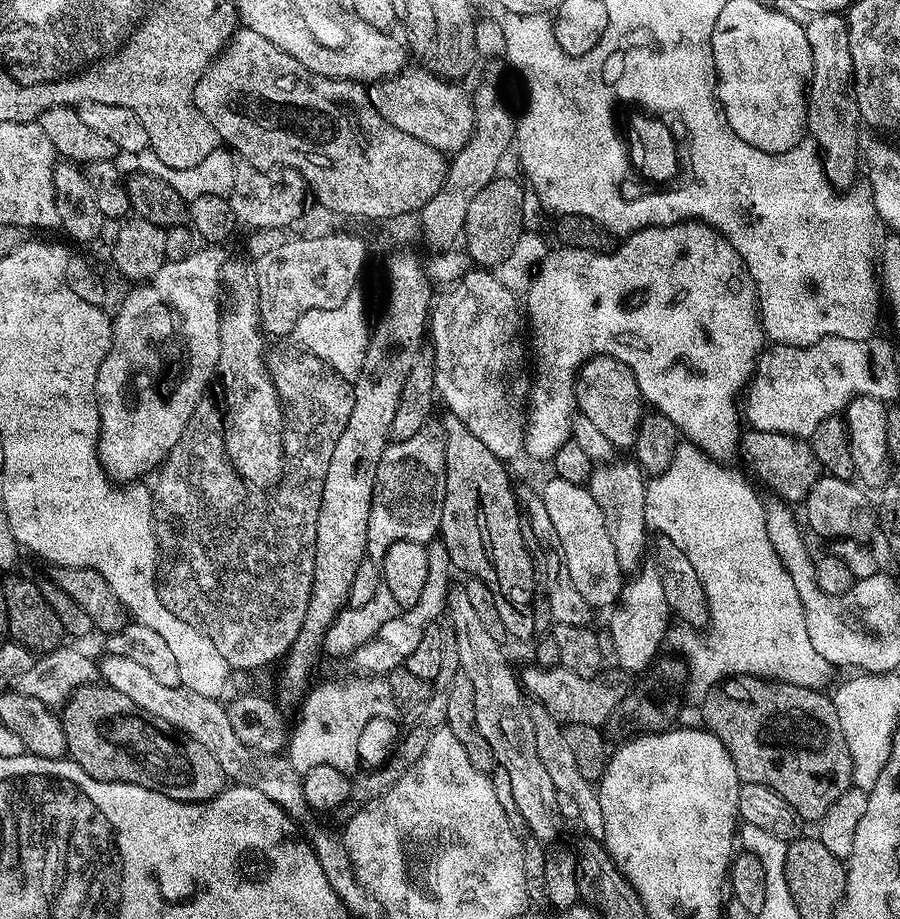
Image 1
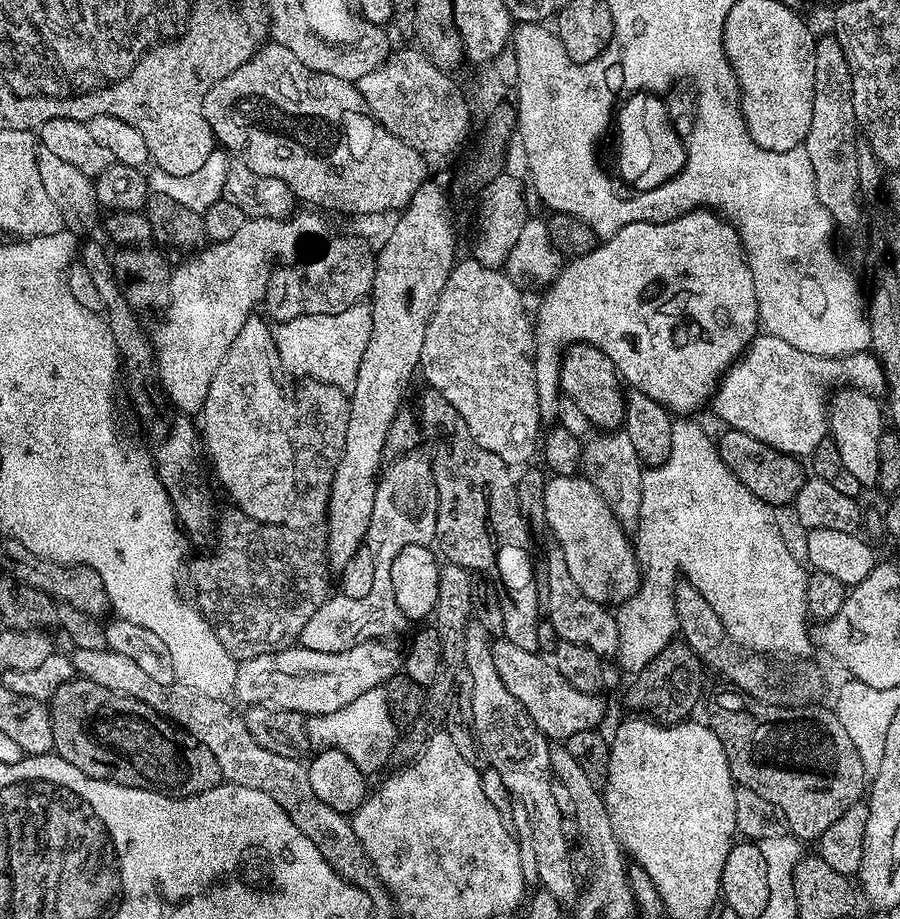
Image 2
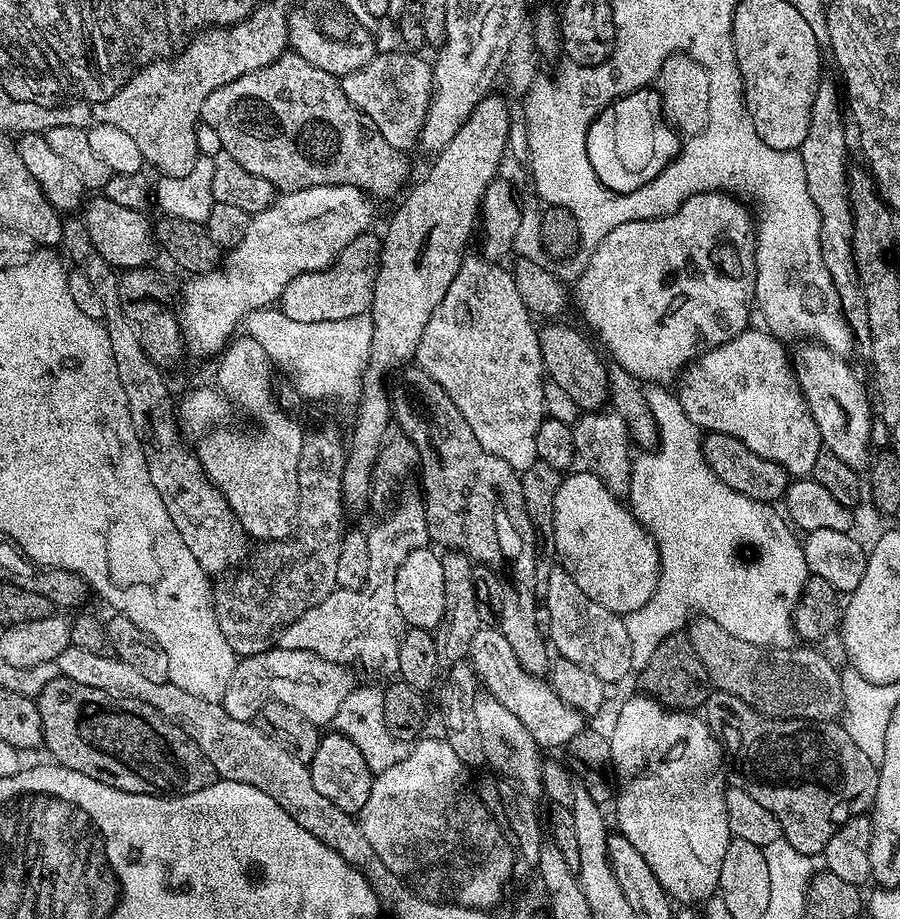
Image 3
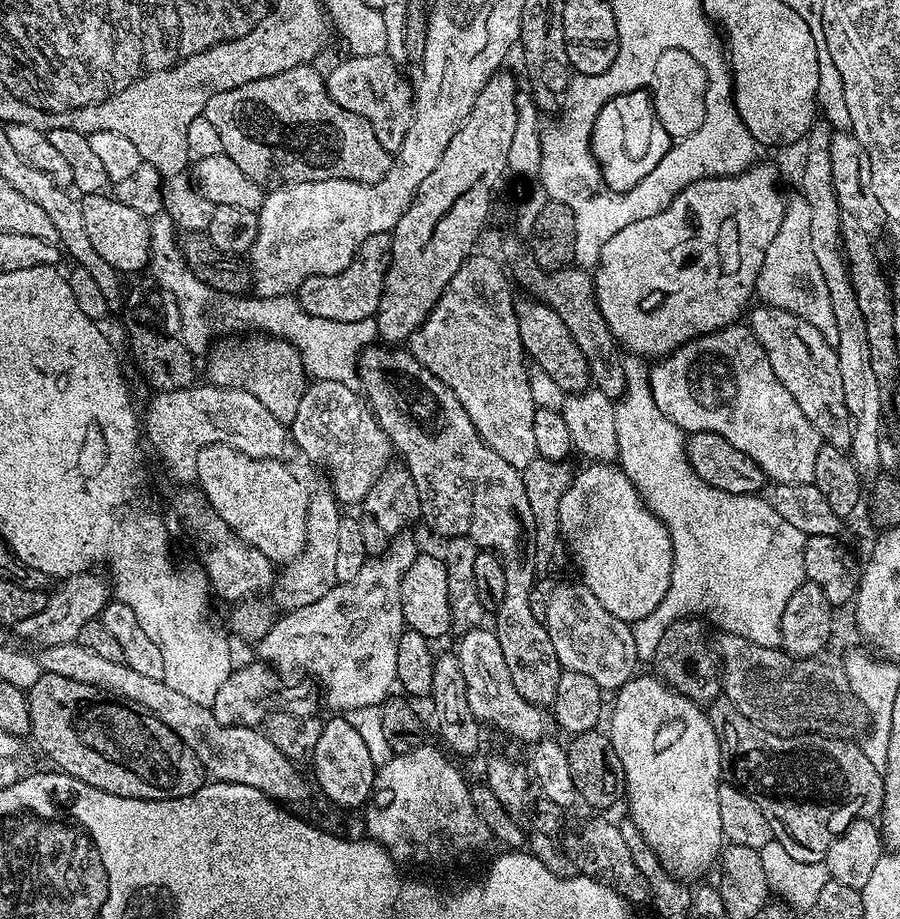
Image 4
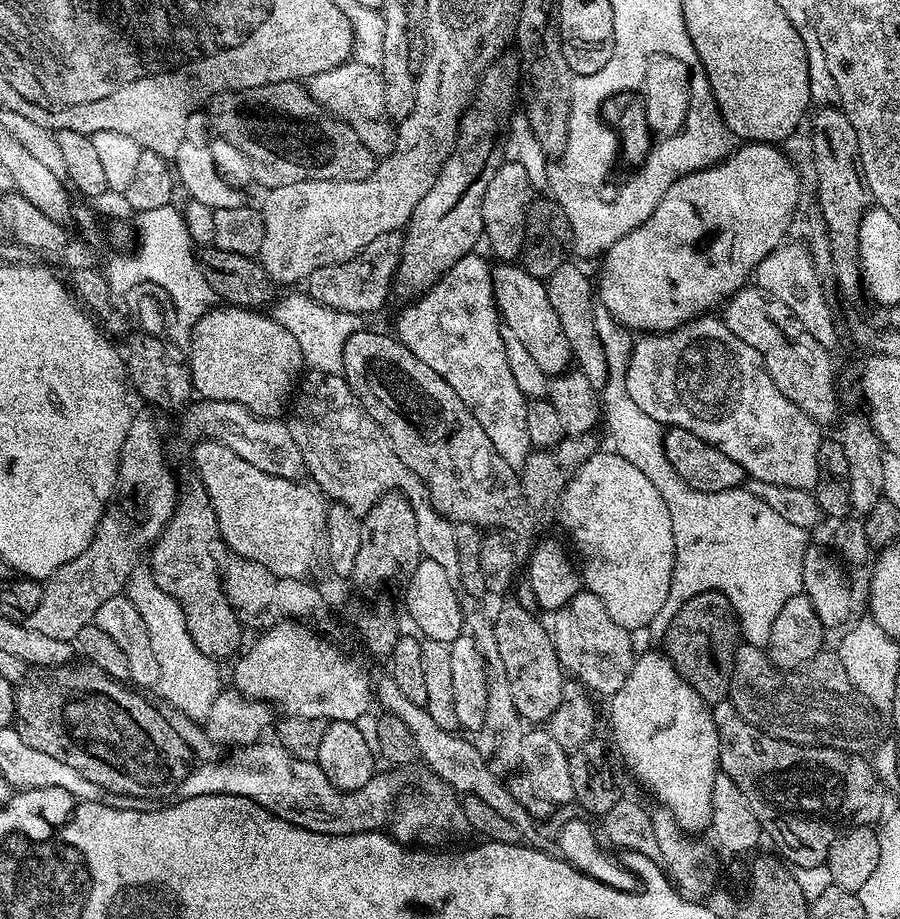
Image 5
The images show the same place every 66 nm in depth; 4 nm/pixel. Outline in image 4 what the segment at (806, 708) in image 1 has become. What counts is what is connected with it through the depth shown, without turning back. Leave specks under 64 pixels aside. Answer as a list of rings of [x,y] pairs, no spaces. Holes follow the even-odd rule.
[[[717,698],[707,705],[708,720],[714,726],[714,734],[720,743],[720,766],[726,773],[727,779],[736,787],[754,798],[754,802],[758,802],[758,806],[762,806],[762,810],[768,819],[775,822],[782,831],[788,835],[783,841],[786,852],[796,858],[802,864],[818,863],[826,858],[826,854],[830,850],[830,842],[834,842],[834,838],[838,838],[844,833],[855,820],[872,820],[881,815],[884,806],[884,777],[882,772],[874,768],[874,764],[870,762],[870,758],[866,758],[863,747],[859,743],[853,742],[848,738],[839,736],[822,736],[819,734],[793,734],[791,736],[773,736],[767,732],[765,728],[759,728],[754,722],[750,722],[750,718],[746,718],[739,710],[733,706],[732,701],[727,698]]]

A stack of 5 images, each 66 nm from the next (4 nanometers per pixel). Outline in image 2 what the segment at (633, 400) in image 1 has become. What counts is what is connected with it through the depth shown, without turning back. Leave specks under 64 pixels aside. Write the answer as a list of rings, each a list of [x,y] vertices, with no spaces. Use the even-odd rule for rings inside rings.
[[[570,344],[564,350],[563,356],[560,358],[560,390],[566,397],[567,403],[578,406],[578,410],[582,410],[582,414],[586,414],[586,418],[592,423],[593,429],[596,430],[616,430],[623,425],[624,422],[624,397],[625,389],[620,389],[622,377],[616,371],[616,362],[610,358],[606,358],[606,354],[602,354],[602,350],[598,350],[589,344]]]

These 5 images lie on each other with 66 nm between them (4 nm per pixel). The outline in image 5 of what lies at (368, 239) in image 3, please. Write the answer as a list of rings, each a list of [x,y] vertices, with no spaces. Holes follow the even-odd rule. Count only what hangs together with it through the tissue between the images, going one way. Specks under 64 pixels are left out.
[[[400,232],[382,234],[382,238],[374,238],[374,242],[370,242],[370,246],[361,250],[353,260],[314,270],[314,274],[306,281],[307,295],[330,310],[354,314],[361,318],[367,317],[367,312],[378,311],[387,302],[388,295],[393,295],[403,245],[404,237]]]

